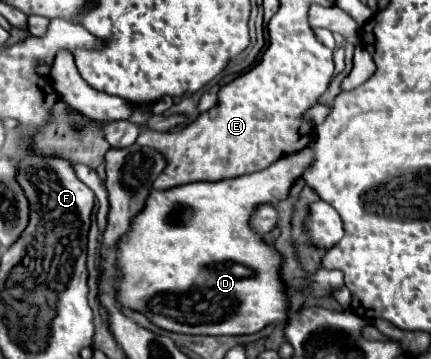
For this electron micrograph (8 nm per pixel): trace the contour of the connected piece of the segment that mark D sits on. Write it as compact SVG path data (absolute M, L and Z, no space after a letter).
M312 150L282 156L268 168L220 182L192 182L166 190L152 190L144 208L132 220L132 228L118 242L118 270L120 280L116 284L116 300L122 308L142 312L152 324L168 332L178 334L212 334L212 336L236 336L254 334L266 324L284 322L288 318L284 286L278 278L280 256L278 252L260 240L250 226L250 214L258 204L274 204L288 196L288 190L296 178L312 162Z

